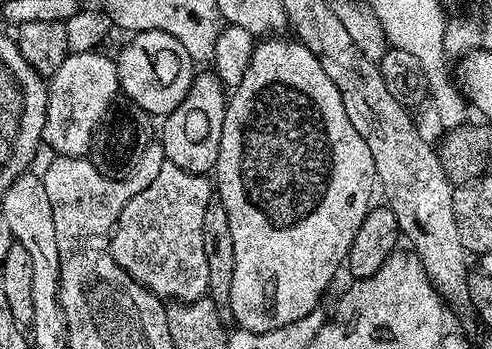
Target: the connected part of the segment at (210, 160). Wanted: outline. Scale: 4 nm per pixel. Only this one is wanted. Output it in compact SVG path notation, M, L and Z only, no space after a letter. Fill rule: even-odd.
M205 69L202 75L201 72L194 74L191 89L187 89L187 97L183 97L183 101L170 115L164 116L162 123L165 124L159 127L159 142L163 145L166 160L193 174L212 172L219 157L226 102L227 89L212 70Z

